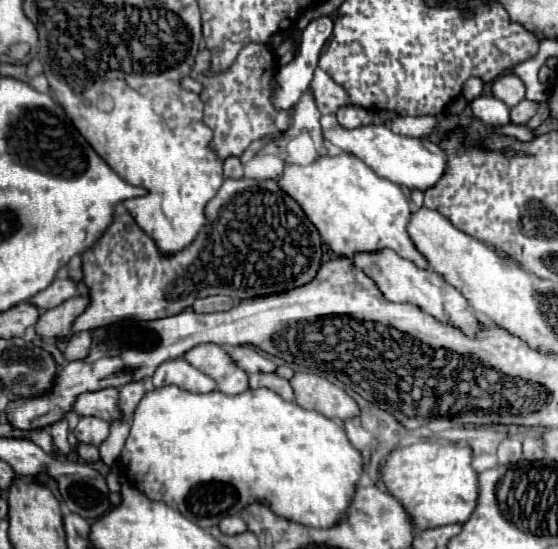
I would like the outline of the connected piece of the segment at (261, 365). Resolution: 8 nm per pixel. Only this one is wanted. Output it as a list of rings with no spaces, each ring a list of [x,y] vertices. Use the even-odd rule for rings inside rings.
[[[243,345],[243,347],[231,347],[227,349],[227,355],[231,357],[231,361],[235,361],[245,373],[273,373],[275,371],[275,363],[267,357],[263,357],[261,353],[257,353],[255,349]]]

